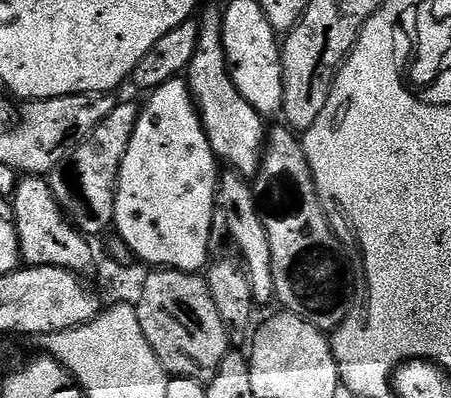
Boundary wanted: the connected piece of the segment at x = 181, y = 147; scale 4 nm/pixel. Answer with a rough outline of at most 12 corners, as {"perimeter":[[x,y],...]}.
{"perimeter":[[146,96],[115,193],[122,246],[199,273],[220,164],[195,101]]}

